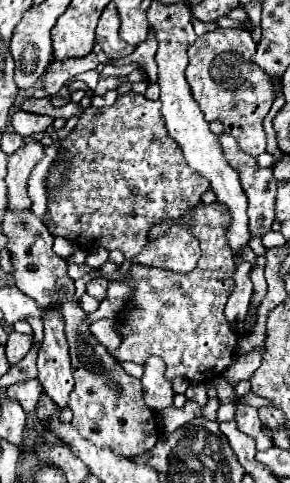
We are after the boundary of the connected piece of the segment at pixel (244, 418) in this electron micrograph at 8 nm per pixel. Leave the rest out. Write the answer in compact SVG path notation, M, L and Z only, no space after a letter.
M237 404L234 420L237 422L237 426L239 426L241 432L245 432L247 436L255 438L257 450L265 450L265 448L271 446L271 440L261 430L261 420L257 416L257 408Z

